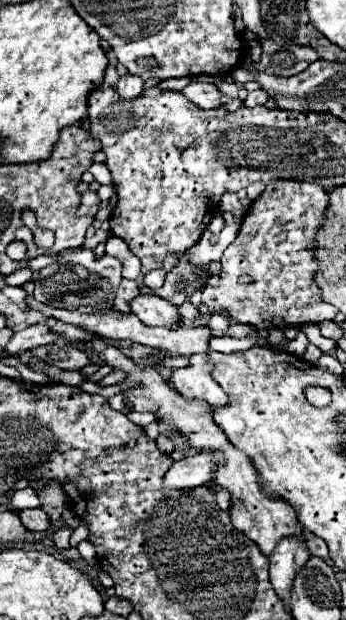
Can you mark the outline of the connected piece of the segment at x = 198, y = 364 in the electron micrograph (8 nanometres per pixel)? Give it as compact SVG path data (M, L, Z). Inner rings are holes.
M207 354L189 356L189 366L171 368L169 382L185 396L185 398L201 398L215 406L225 406L227 394L219 384L211 378L211 364L207 362Z

